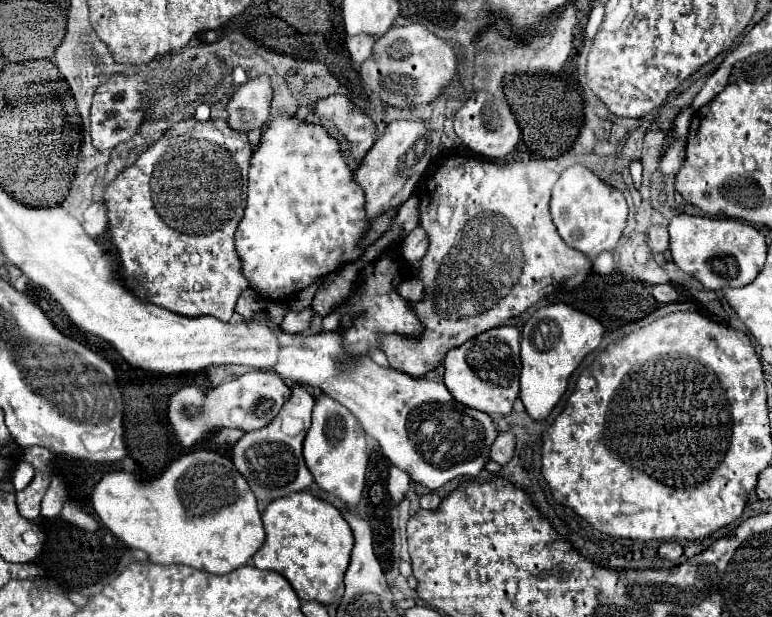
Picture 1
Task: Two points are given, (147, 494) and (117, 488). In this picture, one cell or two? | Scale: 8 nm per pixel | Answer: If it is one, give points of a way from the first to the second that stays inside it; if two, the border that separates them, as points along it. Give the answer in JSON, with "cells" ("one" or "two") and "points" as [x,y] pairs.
{"cells":"one","points":[[132,491]]}

